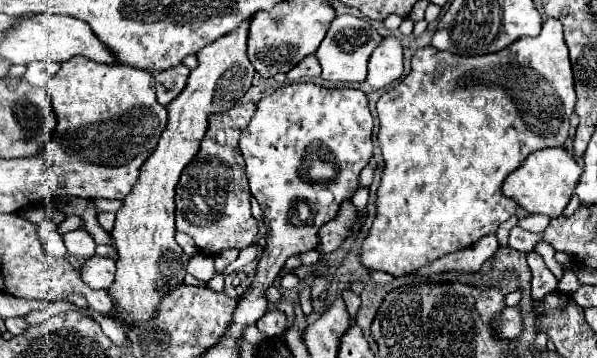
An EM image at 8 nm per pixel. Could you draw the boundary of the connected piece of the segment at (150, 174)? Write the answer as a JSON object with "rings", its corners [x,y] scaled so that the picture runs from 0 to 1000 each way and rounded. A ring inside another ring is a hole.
{"rings":[[[410,61],[394,89],[387,89],[380,101],[367,106],[363,117],[343,128],[330,151],[333,184],[327,196],[320,196],[320,212],[313,223],[310,251],[290,279],[290,291],[280,296],[280,313],[283,313],[280,363],[270,374],[266,402],[260,413],[260,425],[253,430],[253,441],[243,453],[243,464],[236,464],[236,486],[233,486],[219,542],[209,547],[206,581],[196,592],[193,637],[186,648],[193,693],[199,704],[196,765],[193,765],[193,788],[179,804],[179,816],[193,844],[193,860],[189,860],[189,872],[183,872],[183,883],[199,894],[209,916],[236,905],[236,899],[250,899],[250,888],[256,877],[263,877],[263,855],[270,849],[270,832],[276,832],[276,821],[283,821],[293,799],[300,799],[313,765],[310,743],[313,743],[317,715],[293,676],[293,603],[290,603],[290,592],[293,592],[293,564],[290,564],[293,520],[300,508],[307,469],[317,458],[317,447],[333,419],[333,402],[347,369],[347,324],[357,313],[384,307],[397,285],[397,263],[404,274],[420,246],[420,223],[424,223],[427,196],[414,162],[414,78],[417,78],[417,67]]]}

